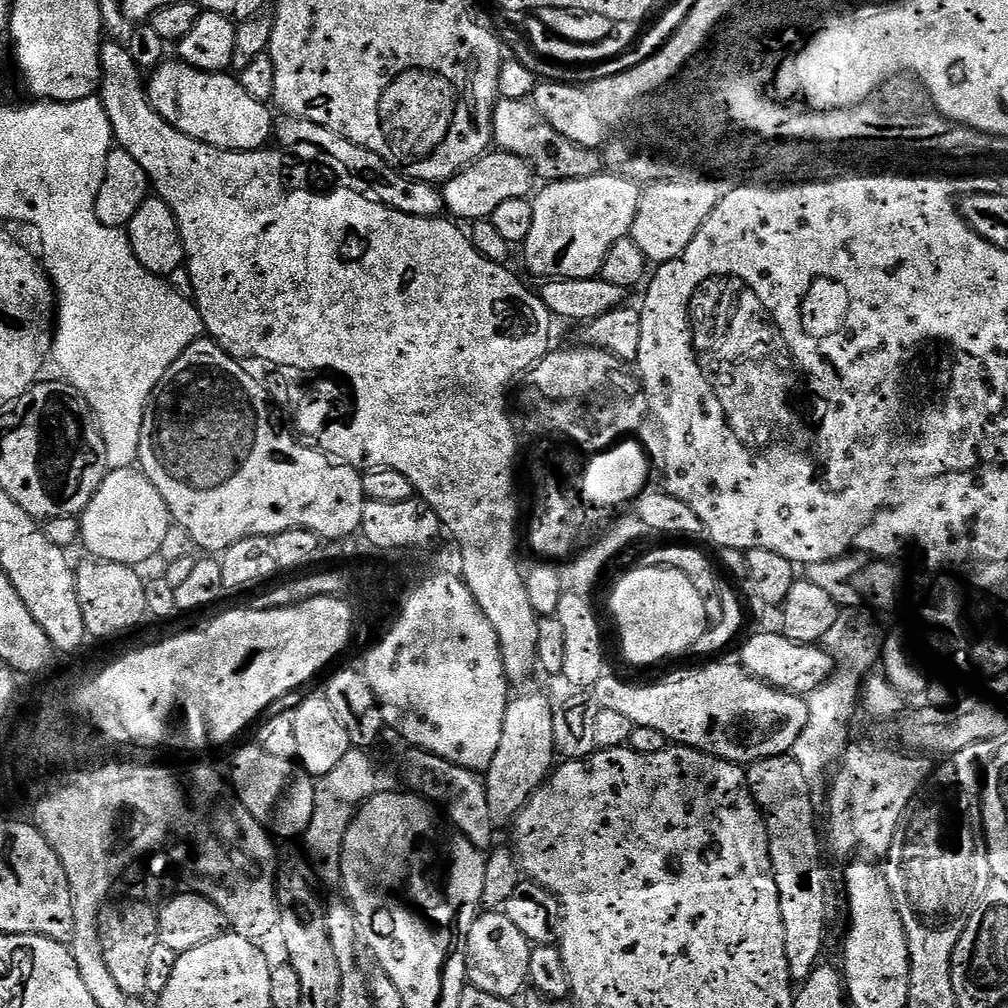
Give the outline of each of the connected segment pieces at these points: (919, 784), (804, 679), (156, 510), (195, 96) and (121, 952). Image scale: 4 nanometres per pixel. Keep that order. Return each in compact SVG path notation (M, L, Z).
M852 742L840 757L830 780L826 809L826 844L838 855L852 856L848 858L887 857L906 806L910 806L930 776L930 767L924 761L927 759L904 750L899 751Z
M783 631L756 632L744 644L738 657L739 663L757 680L763 680L781 692L807 697L815 688L828 681L834 669L827 650L820 644L799 644L786 638Z
M136 466L111 469L78 519L79 539L89 557L133 566L141 566L151 556L159 557L162 542L174 523L162 494Z
M168 58L151 69L149 76L152 77L146 80L148 101L162 119L182 134L226 152L255 153L273 139L274 116L268 113L269 105L250 98L235 75L203 72L179 58Z
M124 900L121 904L112 902L101 911L100 941L104 947L106 966L110 974L114 974L114 982L118 982L126 994L143 997L148 992L146 974L150 957L154 946L160 943L160 918L151 903L140 900Z

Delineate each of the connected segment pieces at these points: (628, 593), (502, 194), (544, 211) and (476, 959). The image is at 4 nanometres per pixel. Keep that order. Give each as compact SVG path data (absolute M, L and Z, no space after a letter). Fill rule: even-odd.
M636 566L616 584L612 592L612 616L616 619L616 628L620 631L620 648L632 664L656 664L659 660L668 660L671 656L691 653L694 642L702 638L708 628L706 606L702 594L694 588L690 578L670 567L643 568Z
M492 150L449 180L443 181L444 206L449 213L453 212L451 215L457 221L486 220L492 217L494 210L498 210L498 206L502 206L502 202L510 202L510 198L531 197L537 187L536 183L538 184L538 177L528 161L509 152Z
M601 174L577 180L557 180L543 185L534 200L534 226L522 245L524 264L536 276L548 280L562 278L599 277L606 254L618 242L618 238L629 235L632 223L638 214L641 185L620 176Z
M503 910L481 911L470 926L468 935L468 984L478 990L486 990L486 994L494 994L503 1000L516 998L516 995L523 990L524 984L526 988L529 983L528 971L532 950L533 945L526 938L526 934L522 934L522 930L518 930L518 926L510 922L510 918Z

